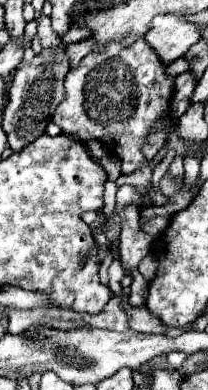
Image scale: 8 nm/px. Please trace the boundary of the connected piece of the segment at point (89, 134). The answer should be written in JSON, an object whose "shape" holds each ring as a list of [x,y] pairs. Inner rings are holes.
{"shape":[[[137,39],[127,49],[121,43],[109,43],[103,53],[89,53],[67,73],[65,99],[55,109],[53,123],[83,143],[99,139],[121,159],[123,175],[129,175],[149,163],[141,153],[141,145],[155,121],[167,115],[171,95],[173,79],[167,77],[159,57],[147,47],[145,39]]]}

